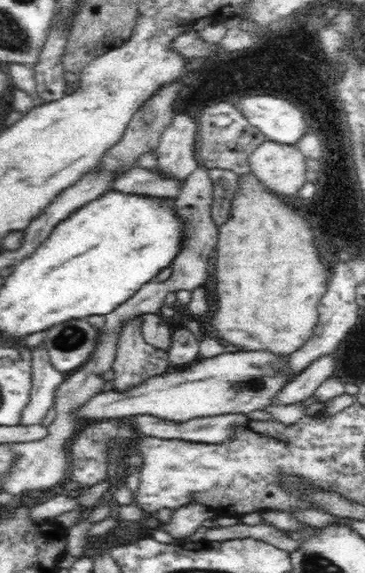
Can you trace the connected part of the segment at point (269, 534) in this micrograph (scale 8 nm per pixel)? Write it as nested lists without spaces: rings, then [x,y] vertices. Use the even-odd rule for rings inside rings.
[[[240,522],[228,527],[207,528],[204,538],[204,541],[255,538],[289,553],[295,549],[295,545],[297,544],[297,539],[292,537],[291,534],[262,522],[258,525],[248,525]]]

